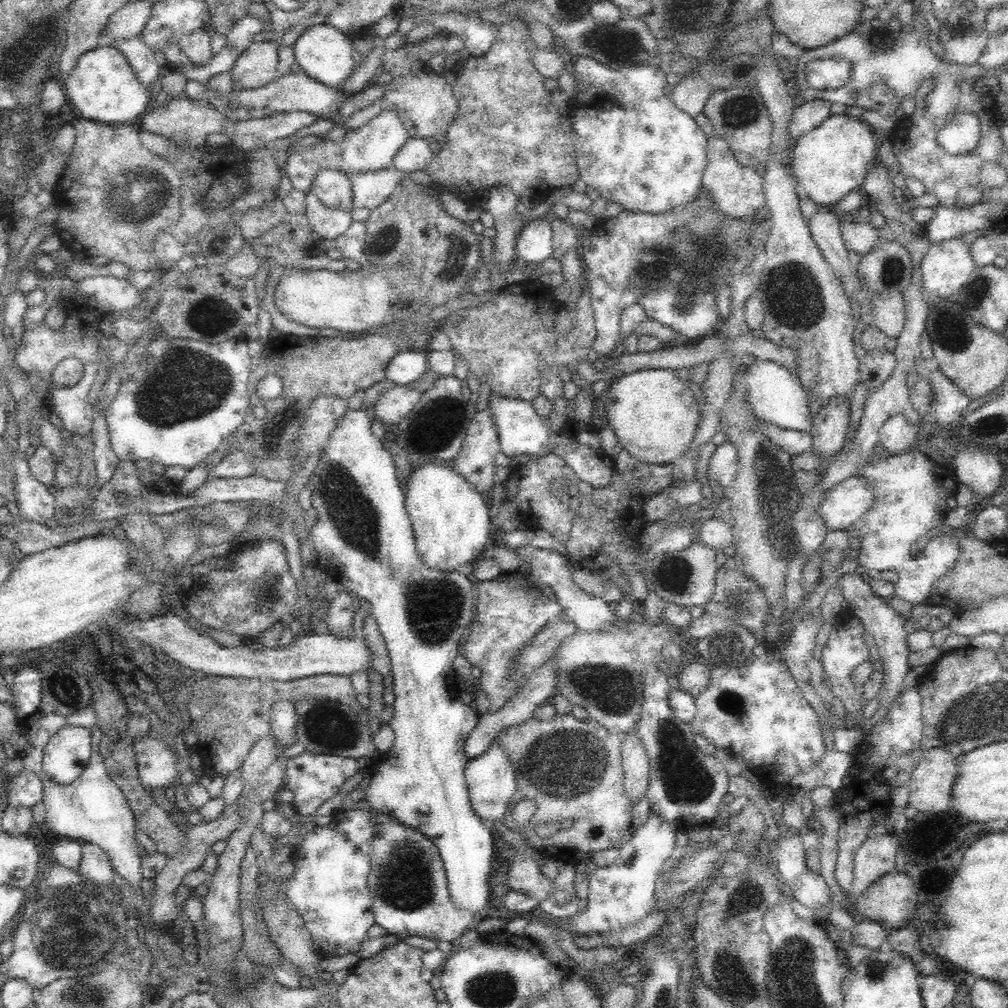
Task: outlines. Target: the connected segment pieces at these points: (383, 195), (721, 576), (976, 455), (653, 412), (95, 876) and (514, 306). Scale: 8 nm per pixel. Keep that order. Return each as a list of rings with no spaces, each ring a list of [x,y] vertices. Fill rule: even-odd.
[[[382,168],[358,174],[348,172],[348,178],[352,180],[354,208],[378,208],[390,198],[390,194],[394,194],[394,188],[406,176],[406,172],[400,172],[396,168]]]
[[[722,566],[718,570],[718,576],[716,576],[714,598],[710,598],[710,602],[704,606],[704,616],[700,616],[698,620],[692,620],[692,624],[688,626],[688,632],[690,632],[690,636],[702,640],[702,638],[710,636],[712,632],[718,632],[718,630],[722,630],[726,626],[742,624],[760,642],[764,638],[764,634],[766,634],[764,632],[766,622],[770,622],[770,608],[768,608],[768,600],[766,600],[764,590],[760,588],[760,584],[756,584],[746,574],[742,574],[742,570],[738,570],[738,568],[728,570],[726,566]]]
[[[962,448],[960,452],[954,452],[950,466],[956,472],[958,484],[970,486],[970,490],[974,490],[974,494],[996,496],[1000,492],[1000,482],[1002,482],[1002,472],[1004,470],[1002,470],[1002,464],[1000,464],[998,456],[992,454],[990,450],[986,450],[986,448]]]
[[[640,370],[632,374],[618,374],[610,378],[608,390],[600,398],[606,406],[606,426],[616,432],[622,450],[630,452],[642,464],[674,464],[692,444],[694,434],[698,430],[698,422],[702,420],[700,402],[694,398],[688,380],[678,378],[676,370]]]
[[[82,842],[82,860],[80,860],[78,872],[90,880],[96,880],[98,884],[104,884],[104,886],[112,886],[114,884],[112,878],[116,874],[108,854],[92,842]]]
[[[530,276],[530,280],[520,284],[504,284],[490,300],[466,308],[462,314],[454,312],[446,320],[442,320],[442,330],[450,338],[454,354],[468,362],[470,376],[488,382],[492,386],[492,392],[500,398],[532,404],[532,400],[542,394],[542,374],[550,368],[560,372],[560,366],[568,366],[572,372],[576,372],[578,364],[588,360],[588,354],[592,352],[598,336],[588,290],[584,290],[574,310],[568,308],[572,328],[566,336],[562,336],[554,328],[556,322],[552,322],[550,330],[544,322],[548,312],[556,314],[562,308],[564,304],[554,298],[554,290],[540,284],[536,276]]]

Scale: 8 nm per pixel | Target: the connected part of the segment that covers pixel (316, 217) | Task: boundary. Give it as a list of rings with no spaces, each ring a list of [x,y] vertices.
[[[312,192],[306,194],[306,216],[308,216],[308,222],[314,230],[314,234],[320,236],[322,240],[338,238],[354,222],[352,212],[338,210],[338,208],[328,208]]]

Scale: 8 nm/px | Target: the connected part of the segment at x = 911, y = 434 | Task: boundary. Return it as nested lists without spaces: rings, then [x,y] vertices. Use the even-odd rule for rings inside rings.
[[[892,416],[880,430],[880,438],[878,438],[878,446],[884,446],[886,454],[898,456],[898,454],[906,454],[912,444],[916,444],[916,434],[918,434],[918,426],[912,426],[904,416]]]

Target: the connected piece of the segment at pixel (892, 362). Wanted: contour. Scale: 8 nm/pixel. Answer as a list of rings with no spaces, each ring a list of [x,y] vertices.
[[[876,350],[864,354],[862,358],[864,360],[860,364],[860,382],[872,392],[892,376],[896,368],[896,356],[886,350]]]

